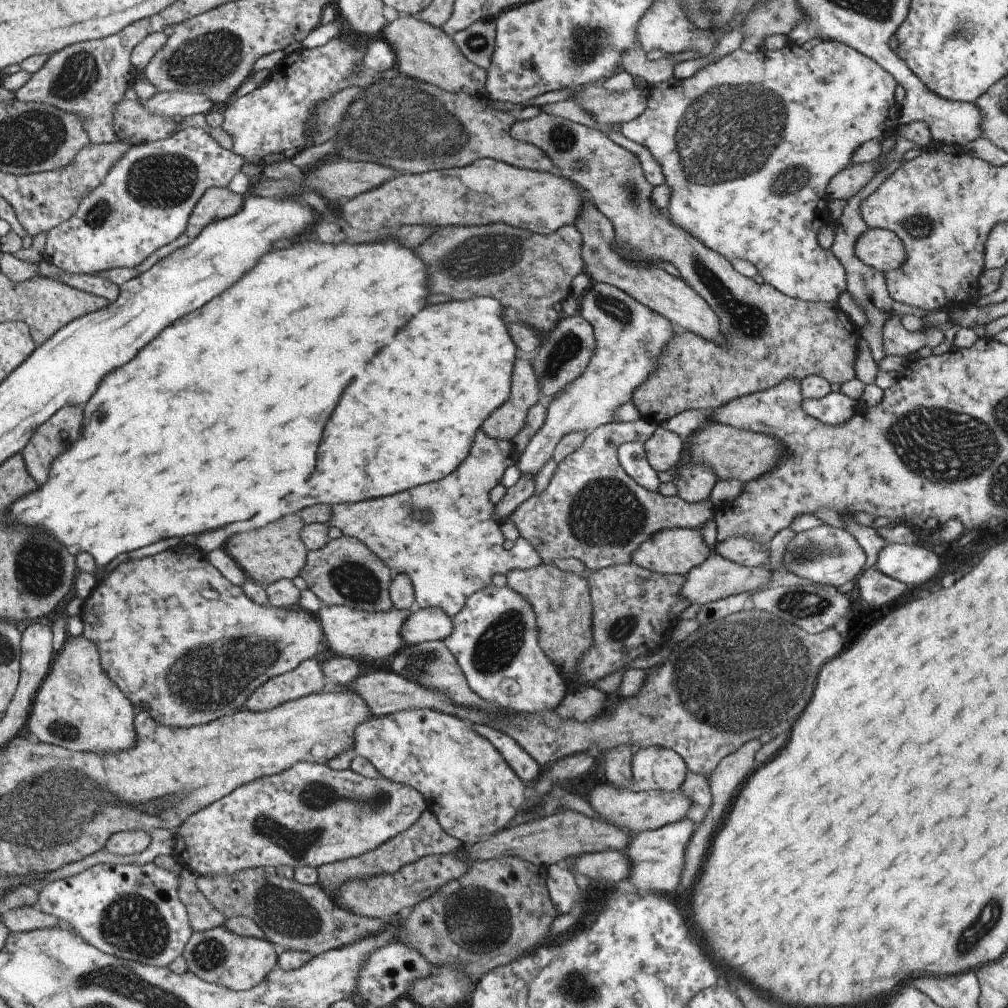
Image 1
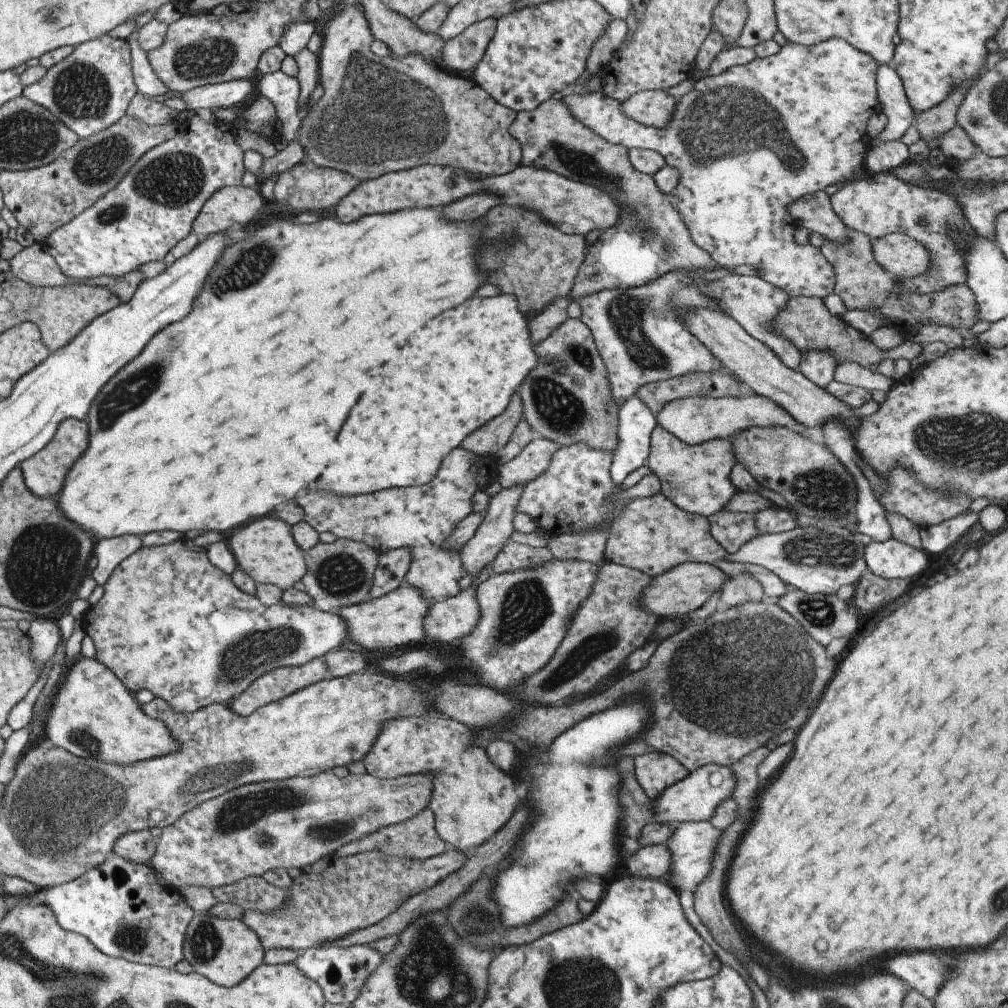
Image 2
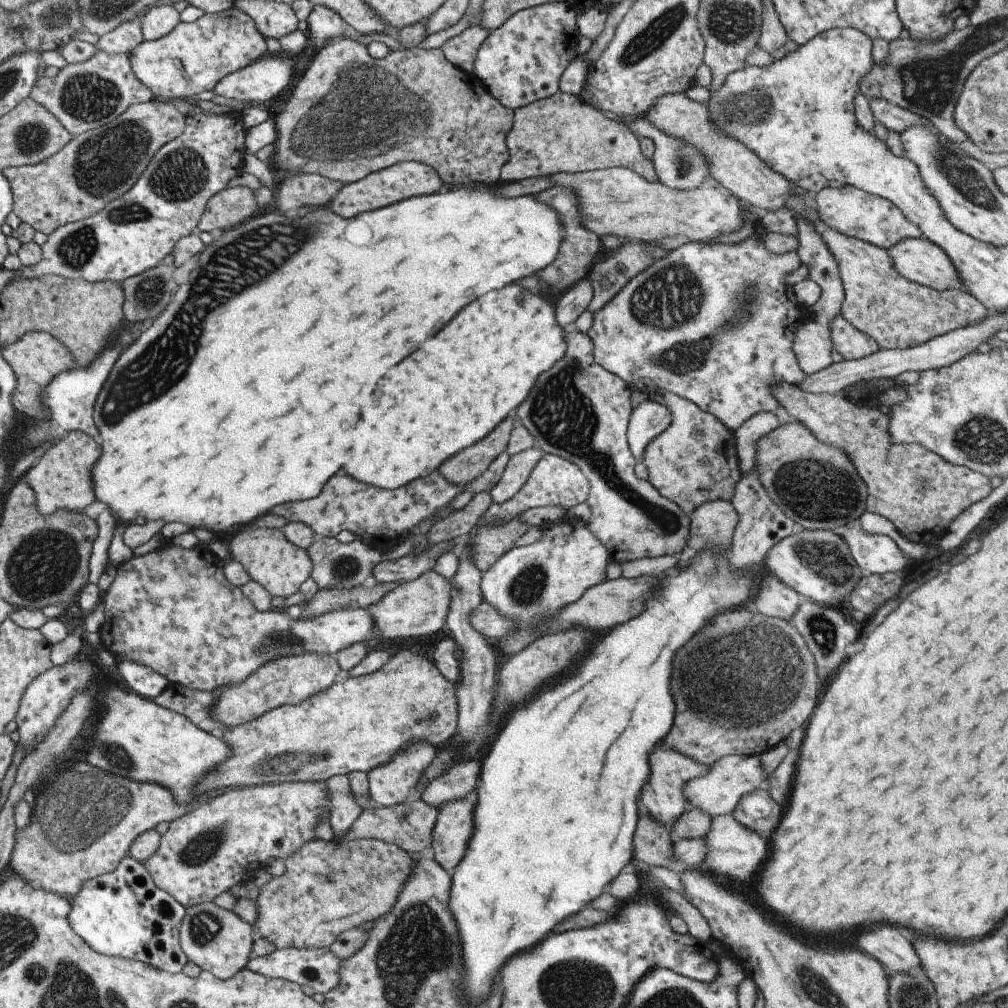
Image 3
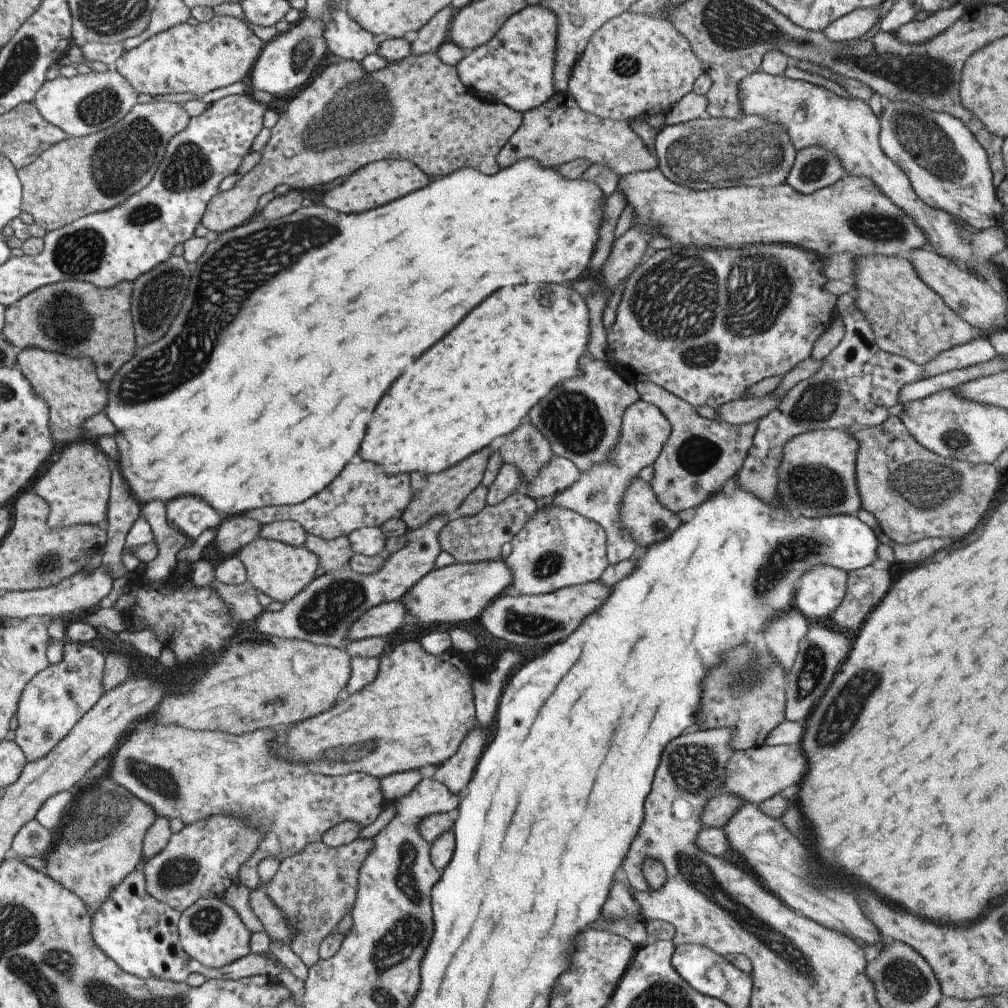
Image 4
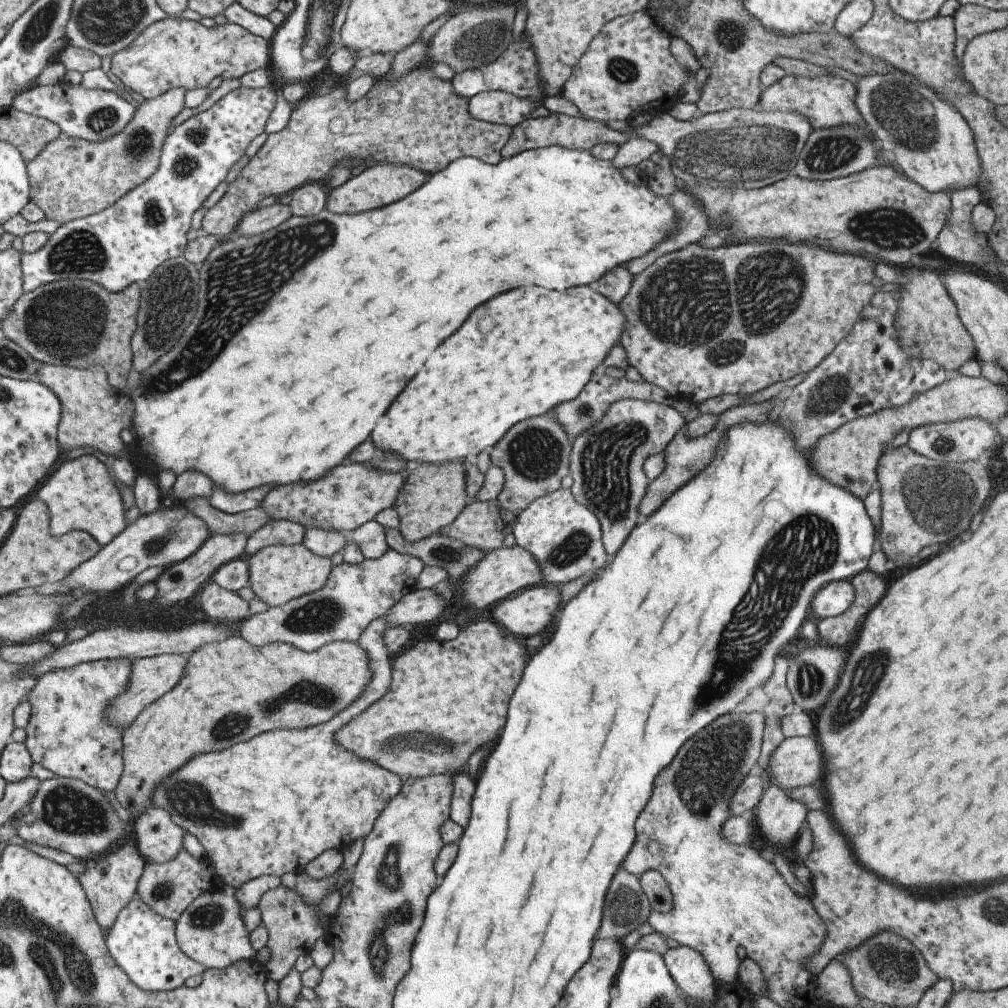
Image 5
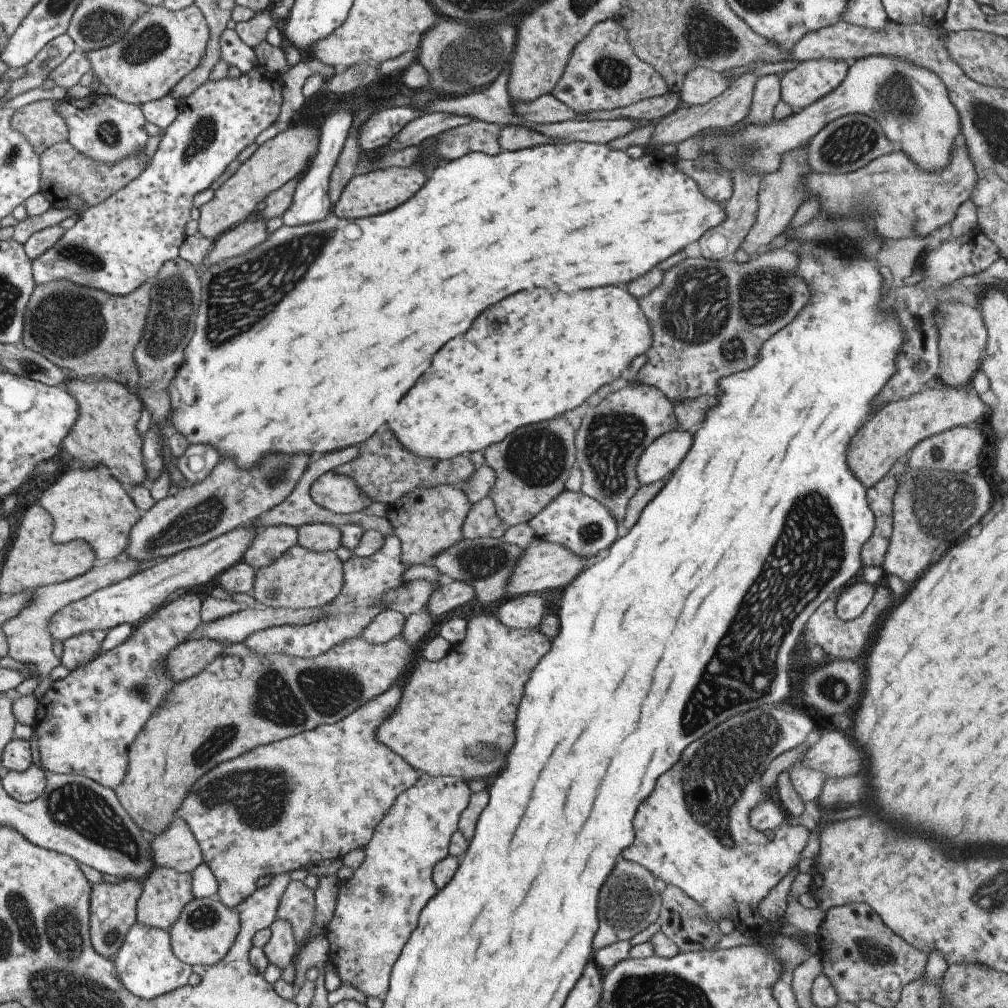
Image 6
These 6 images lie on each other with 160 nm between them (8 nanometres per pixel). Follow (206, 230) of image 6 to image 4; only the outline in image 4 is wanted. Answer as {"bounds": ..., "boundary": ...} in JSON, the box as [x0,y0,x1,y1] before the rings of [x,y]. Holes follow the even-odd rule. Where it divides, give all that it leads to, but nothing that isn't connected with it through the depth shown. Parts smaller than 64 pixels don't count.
{"bounds":[201,51,522,234],"boundary":[[[436,51],[421,53],[420,55],[414,55],[409,53],[405,58],[401,60],[390,62],[385,65],[385,68],[380,68],[378,71],[367,72],[360,63],[354,60],[341,59],[340,62],[335,64],[329,64],[305,86],[299,90],[299,94],[295,94],[287,101],[285,110],[278,114],[277,122],[270,128],[269,140],[265,143],[265,146],[260,152],[260,159],[257,164],[247,173],[241,175],[241,178],[234,184],[234,186],[226,191],[218,191],[215,193],[206,204],[203,216],[201,217],[201,224],[217,234],[231,230],[244,222],[247,222],[253,212],[256,211],[257,200],[261,194],[265,192],[271,192],[274,186],[278,184],[287,184],[290,189],[301,190],[301,188],[313,188],[313,186],[321,186],[321,184],[327,184],[327,182],[333,182],[335,178],[345,178],[352,175],[355,171],[363,168],[366,164],[382,161],[383,159],[399,159],[406,160],[416,164],[429,178],[441,178],[441,176],[450,175],[457,169],[475,169],[482,172],[484,175],[495,174],[499,170],[496,163],[496,154],[499,149],[505,144],[505,141],[519,128],[521,124],[522,113],[511,110],[508,106],[505,106],[502,102],[489,100],[484,101],[477,96],[473,90],[466,87],[461,79],[457,76],[455,67],[443,64],[439,60]]]}

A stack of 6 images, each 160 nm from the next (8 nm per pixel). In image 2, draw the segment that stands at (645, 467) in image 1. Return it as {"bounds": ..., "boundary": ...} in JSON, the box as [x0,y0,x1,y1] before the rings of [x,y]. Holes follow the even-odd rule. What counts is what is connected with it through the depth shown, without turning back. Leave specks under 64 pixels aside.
{"bounds":[609,394,656,485],"boundary":[[[633,394],[622,402],[617,410],[616,447],[612,452],[609,475],[615,485],[619,485],[629,472],[643,466],[648,457],[650,432],[656,427],[654,414]]]}

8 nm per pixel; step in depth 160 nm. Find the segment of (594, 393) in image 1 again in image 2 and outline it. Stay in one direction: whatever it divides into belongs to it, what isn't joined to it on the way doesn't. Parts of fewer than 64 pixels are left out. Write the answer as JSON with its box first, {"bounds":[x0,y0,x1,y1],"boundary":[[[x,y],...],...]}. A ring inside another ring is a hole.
{"bounds":[460,267,733,575],"boundary":[[[721,267],[701,273],[693,271],[674,270],[638,287],[626,289],[603,289],[578,300],[580,319],[591,331],[595,348],[600,354],[606,368],[606,378],[610,390],[610,397],[619,410],[623,401],[626,401],[645,382],[651,380],[668,379],[688,372],[723,371],[716,358],[701,344],[680,321],[680,314],[693,307],[709,307],[721,311],[713,300],[703,296],[693,285],[693,279],[707,279],[712,281],[732,272],[733,267]],[[527,483],[514,484],[509,488],[500,489],[499,492],[496,492],[494,496],[489,499],[486,510],[483,512],[483,522],[475,531],[475,534],[460,550],[460,561],[466,568],[466,575],[479,574],[479,572],[483,575],[486,574],[495,555],[503,548],[503,545],[510,540],[514,533],[513,516],[516,514],[518,500],[526,484]]]}

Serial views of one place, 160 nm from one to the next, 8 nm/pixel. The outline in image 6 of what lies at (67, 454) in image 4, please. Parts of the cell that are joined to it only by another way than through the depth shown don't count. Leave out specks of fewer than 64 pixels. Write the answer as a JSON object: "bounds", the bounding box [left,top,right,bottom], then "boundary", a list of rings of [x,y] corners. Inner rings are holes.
{"bounds":[39,466,140,560],"boundary":[[[105,466],[63,470],[53,484],[41,492],[39,502],[53,518],[50,539],[54,543],[81,539],[101,560],[113,560],[121,554],[129,531],[140,517],[127,489],[110,475]]]}

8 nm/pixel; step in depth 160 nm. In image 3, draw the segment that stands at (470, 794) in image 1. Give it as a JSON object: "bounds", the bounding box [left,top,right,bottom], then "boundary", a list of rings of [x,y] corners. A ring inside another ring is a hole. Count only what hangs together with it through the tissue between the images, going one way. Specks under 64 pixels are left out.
{"bounds":[366,741,473,876],"boundary":[[[415,741],[397,749],[388,761],[375,766],[366,772],[368,780],[368,794],[373,804],[388,807],[395,805],[397,801],[403,801],[410,788],[415,787],[418,776],[430,763],[436,754],[436,746],[427,741]],[[461,797],[441,803],[435,810],[437,816],[432,830],[429,855],[451,876],[453,870],[455,870],[455,864],[465,856],[465,848],[467,848],[467,844],[471,840],[471,834],[473,834],[473,802]]]}

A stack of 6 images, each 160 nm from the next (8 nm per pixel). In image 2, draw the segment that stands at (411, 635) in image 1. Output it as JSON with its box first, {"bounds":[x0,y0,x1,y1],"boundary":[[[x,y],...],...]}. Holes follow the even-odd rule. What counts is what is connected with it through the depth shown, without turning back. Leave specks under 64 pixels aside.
{"bounds":[424,587,479,642],"boundary":[[[473,587],[461,591],[451,599],[431,602],[424,614],[424,636],[435,642],[451,642],[463,638],[475,626],[479,609]]]}

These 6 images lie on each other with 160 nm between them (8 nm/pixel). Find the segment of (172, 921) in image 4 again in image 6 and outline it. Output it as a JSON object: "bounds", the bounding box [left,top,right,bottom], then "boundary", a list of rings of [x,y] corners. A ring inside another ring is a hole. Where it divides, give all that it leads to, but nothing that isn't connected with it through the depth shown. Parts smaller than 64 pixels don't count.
{"bounds":[111,922,191,999],"boundary":[[[137,922],[129,927],[111,961],[120,983],[140,999],[152,999],[187,985],[187,978],[191,974],[191,966],[179,960],[170,949],[168,931]]]}

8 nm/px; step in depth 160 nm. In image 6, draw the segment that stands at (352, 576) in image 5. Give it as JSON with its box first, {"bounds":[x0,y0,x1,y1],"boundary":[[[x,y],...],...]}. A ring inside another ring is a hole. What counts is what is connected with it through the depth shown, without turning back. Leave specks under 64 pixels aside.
{"bounds":[242,536,409,658],"boundary":[[[384,536],[381,548],[371,556],[351,555],[342,562],[342,581],[337,596],[322,604],[320,617],[304,625],[281,625],[258,630],[242,643],[257,655],[285,653],[299,658],[319,656],[342,640],[356,639],[373,617],[384,610],[380,597],[402,585],[404,572],[409,568],[400,559],[400,542],[395,536]]]}

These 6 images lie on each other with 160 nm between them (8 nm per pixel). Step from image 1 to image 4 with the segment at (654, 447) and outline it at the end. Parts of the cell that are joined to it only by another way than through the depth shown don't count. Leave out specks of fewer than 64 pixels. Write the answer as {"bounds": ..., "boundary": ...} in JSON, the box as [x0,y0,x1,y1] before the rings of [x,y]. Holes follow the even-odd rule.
{"bounds":[634,381,755,512],"boundary":[[[643,381],[634,385],[639,399],[655,405],[670,424],[669,436],[651,464],[654,471],[649,484],[663,508],[671,512],[693,508],[705,502],[709,494],[717,494],[727,480],[735,478],[752,443],[755,423],[732,425],[707,419],[697,414],[688,402],[655,383]]]}

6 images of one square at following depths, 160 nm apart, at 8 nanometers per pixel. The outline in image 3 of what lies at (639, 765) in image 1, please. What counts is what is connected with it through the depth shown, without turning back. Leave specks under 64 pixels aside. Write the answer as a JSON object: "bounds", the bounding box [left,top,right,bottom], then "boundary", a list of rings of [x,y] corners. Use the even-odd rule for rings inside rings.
{"bounds":[641,748,706,830],"boundary":[[[657,748],[649,754],[649,778],[645,788],[641,788],[641,806],[653,816],[655,820],[663,823],[670,830],[672,822],[687,808],[690,807],[680,788],[693,777],[698,777],[706,771],[705,765],[695,763],[674,750]]]}

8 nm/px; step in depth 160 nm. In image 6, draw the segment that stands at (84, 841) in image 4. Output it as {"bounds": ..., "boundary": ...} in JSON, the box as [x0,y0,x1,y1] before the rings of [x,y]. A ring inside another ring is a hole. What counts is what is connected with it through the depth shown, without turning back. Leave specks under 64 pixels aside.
{"bounds":[89,879,141,960],"boundary":[[[119,879],[115,884],[101,881],[90,885],[89,928],[90,943],[98,955],[112,960],[115,951],[122,945],[122,938],[136,922],[136,900],[139,898],[141,882],[137,879]]]}

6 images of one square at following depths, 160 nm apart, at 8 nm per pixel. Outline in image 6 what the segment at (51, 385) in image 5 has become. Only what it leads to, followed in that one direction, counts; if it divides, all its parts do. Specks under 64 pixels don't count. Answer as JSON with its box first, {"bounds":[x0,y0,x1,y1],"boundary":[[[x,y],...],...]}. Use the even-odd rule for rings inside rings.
{"bounds":[61,377,145,489],"boundary":[[[69,377],[65,389],[77,403],[78,413],[72,427],[61,439],[61,451],[81,462],[83,468],[101,466],[108,468],[110,475],[126,489],[138,485],[145,478],[142,465],[142,438],[135,432],[135,423],[143,409],[134,390],[125,388],[121,383],[107,377]]]}

